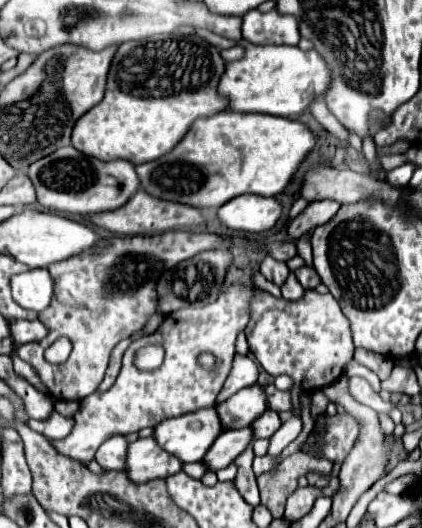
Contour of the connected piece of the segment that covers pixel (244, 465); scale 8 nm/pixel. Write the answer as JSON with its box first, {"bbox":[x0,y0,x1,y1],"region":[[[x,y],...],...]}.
{"bbox":[234,446,260,506],"region":[[[248,446],[234,462],[238,464],[238,474],[234,478],[236,488],[240,490],[242,498],[250,504],[250,506],[258,506],[260,504],[260,494],[258,494],[258,486],[256,486],[256,476],[252,472],[252,460],[254,460],[254,452],[252,446]]]}

